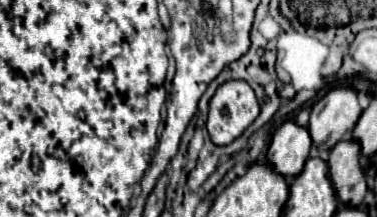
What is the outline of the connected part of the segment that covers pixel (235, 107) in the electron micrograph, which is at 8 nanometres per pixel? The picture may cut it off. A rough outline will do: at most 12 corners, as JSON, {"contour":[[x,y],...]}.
{"contour":[[225,82],[209,102],[207,132],[231,144],[259,116],[253,88]]}

